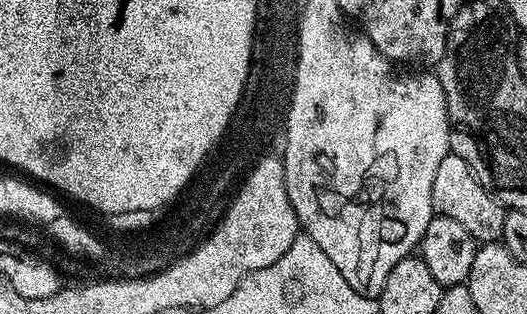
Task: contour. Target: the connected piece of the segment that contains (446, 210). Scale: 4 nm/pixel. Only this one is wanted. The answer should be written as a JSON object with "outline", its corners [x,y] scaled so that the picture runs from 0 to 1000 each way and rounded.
{"outline":[[[850,487],[843,510],[835,510],[835,535],[827,535],[827,561],[820,570],[820,662],[829,688],[850,688],[850,701],[867,701],[886,739],[896,739],[901,771],[920,777],[924,771],[945,771],[956,739],[956,701],[964,678],[962,659],[943,643],[924,605],[915,596],[911,573],[873,510],[873,497]]]}

